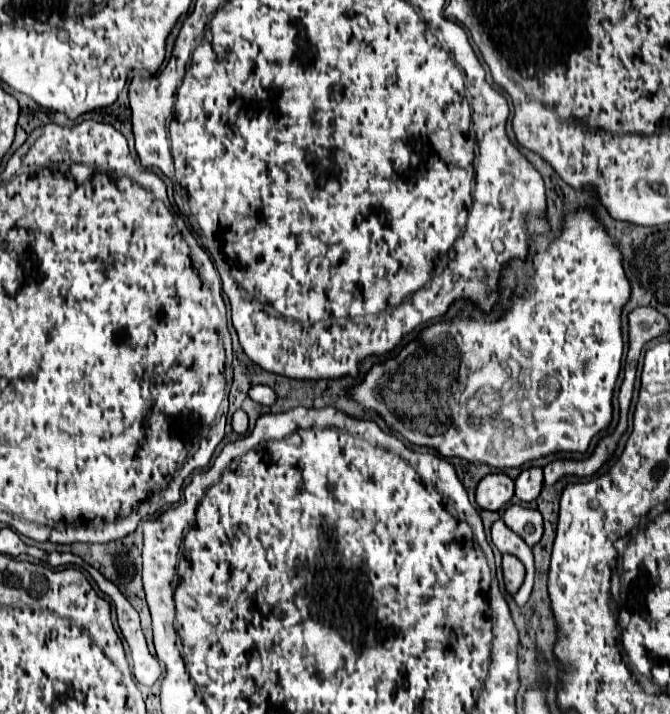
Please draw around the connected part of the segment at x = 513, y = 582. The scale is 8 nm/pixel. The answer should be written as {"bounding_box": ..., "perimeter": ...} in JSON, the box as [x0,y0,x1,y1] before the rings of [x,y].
{"bounding_box":[502,554,524,594],"perimeter":[[[504,554],[502,556],[502,570],[504,570],[504,584],[506,590],[510,594],[516,594],[520,584],[524,582],[524,564],[512,556],[512,554]]]}

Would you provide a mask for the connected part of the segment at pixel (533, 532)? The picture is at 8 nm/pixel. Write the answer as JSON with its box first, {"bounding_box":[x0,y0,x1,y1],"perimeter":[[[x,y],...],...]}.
{"bounding_box":[504,506,542,548],"perimeter":[[[510,506],[506,508],[504,516],[506,524],[522,536],[522,540],[532,548],[542,538],[542,514],[534,508],[524,506]]]}

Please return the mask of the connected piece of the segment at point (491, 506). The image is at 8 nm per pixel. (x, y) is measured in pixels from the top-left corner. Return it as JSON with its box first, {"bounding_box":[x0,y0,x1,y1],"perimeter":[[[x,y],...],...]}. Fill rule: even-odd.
{"bounding_box":[476,474,514,510],"perimeter":[[[486,474],[476,488],[476,502],[484,510],[500,510],[514,496],[514,482],[506,474]]]}

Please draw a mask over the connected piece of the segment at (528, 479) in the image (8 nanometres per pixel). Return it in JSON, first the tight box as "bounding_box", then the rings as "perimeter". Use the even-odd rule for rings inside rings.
{"bounding_box":[516,466,544,502],"perimeter":[[[532,466],[532,468],[524,468],[520,472],[520,476],[516,478],[516,496],[522,502],[532,502],[538,498],[538,494],[544,488],[544,476],[542,476],[542,468],[540,466]]]}

